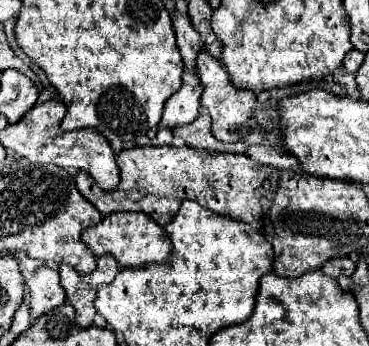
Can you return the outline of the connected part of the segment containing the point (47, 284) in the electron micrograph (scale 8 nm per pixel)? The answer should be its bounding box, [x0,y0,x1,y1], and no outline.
[27,266,65,316]

